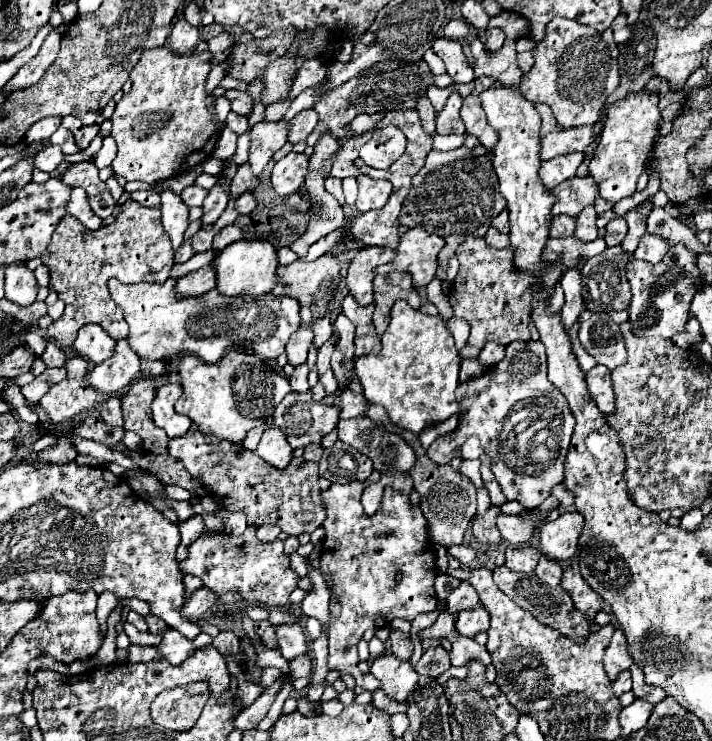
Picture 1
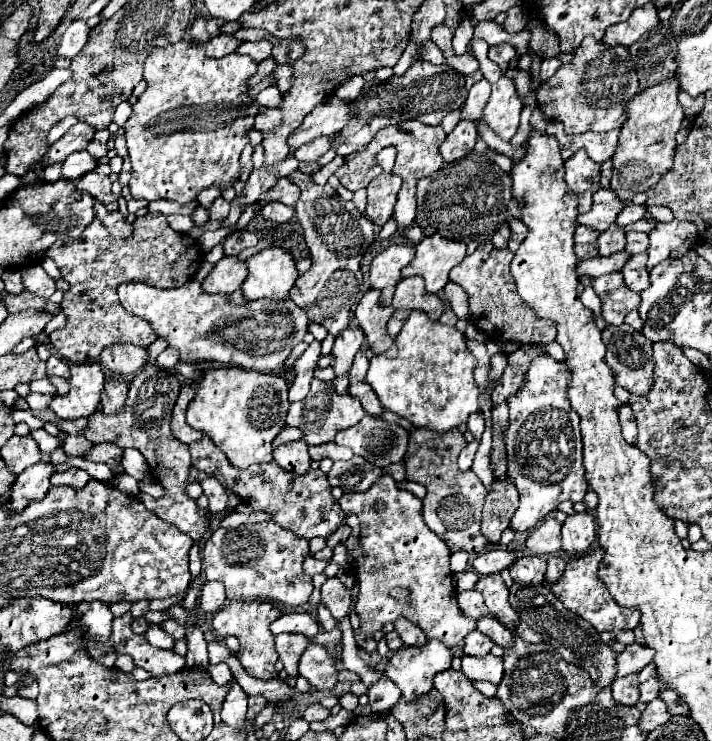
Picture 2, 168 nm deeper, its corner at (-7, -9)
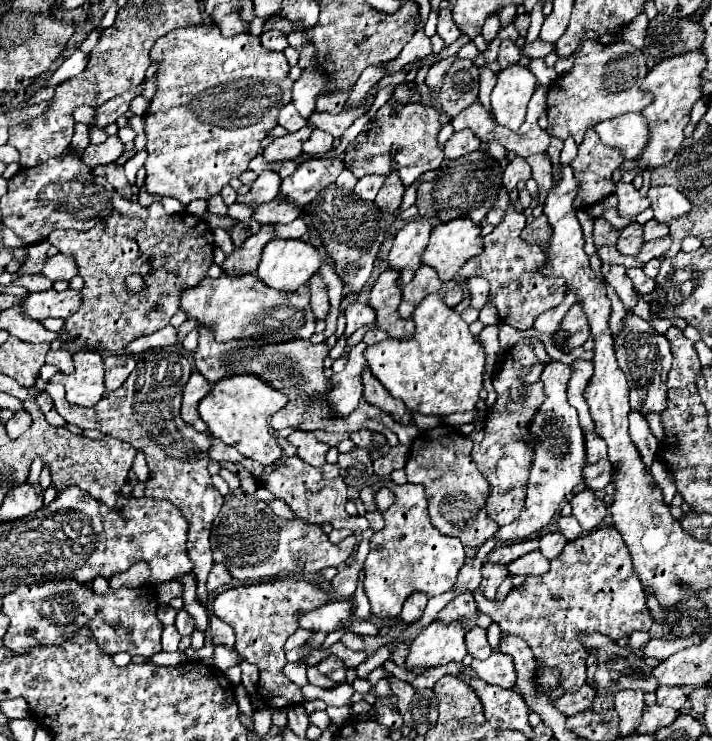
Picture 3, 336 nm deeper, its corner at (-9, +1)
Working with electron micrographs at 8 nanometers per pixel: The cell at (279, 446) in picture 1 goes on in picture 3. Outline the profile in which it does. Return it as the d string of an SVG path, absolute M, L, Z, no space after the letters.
M297 430L287 440L297 448L297 456L303 458L305 462L309 462L311 466L323 466L325 464L325 456L327 456L329 446L319 442L313 432Z

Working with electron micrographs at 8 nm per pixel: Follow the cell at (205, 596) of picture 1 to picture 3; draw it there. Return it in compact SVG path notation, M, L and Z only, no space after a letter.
M213 564L211 572L209 572L209 578L207 578L207 590L213 592L221 586L227 586L231 582L231 574L227 572L227 568L223 564Z

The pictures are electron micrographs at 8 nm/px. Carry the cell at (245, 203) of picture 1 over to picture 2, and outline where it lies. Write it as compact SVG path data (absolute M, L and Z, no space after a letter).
M269 202L269 204L265 204L265 206L261 208L261 216L263 216L265 220L273 220L273 222L287 222L293 214L295 214L293 208L283 206L283 204L279 204L279 202Z

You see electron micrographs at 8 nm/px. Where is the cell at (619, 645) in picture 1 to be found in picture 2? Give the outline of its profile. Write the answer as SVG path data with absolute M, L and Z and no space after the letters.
M627 674L625 678L619 678L613 686L613 698L619 704L625 706L635 706L635 702L639 700L639 688L637 688L637 674Z

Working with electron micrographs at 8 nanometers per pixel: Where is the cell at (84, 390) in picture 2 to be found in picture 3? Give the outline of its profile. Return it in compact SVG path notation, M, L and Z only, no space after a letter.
M79 350L73 354L75 370L71 374L55 374L51 382L61 382L67 390L67 402L77 406L95 406L103 394L103 362L95 350Z

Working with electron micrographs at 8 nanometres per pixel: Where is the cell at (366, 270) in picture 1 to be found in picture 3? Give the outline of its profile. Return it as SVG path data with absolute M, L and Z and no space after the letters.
M415 220L405 224L397 232L393 240L393 248L389 252L389 264L401 272L399 278L401 288L413 280L415 270L421 266L421 254L429 242L431 230L433 230L431 222Z

